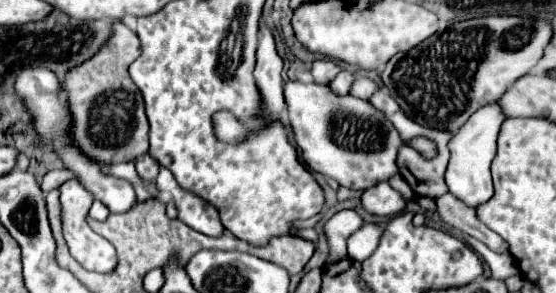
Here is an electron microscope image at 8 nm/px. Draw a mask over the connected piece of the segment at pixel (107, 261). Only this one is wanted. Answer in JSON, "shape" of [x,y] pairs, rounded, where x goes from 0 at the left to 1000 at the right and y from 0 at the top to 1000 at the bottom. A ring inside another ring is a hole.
{"shape":[[[135,611],[117,618],[106,638],[106,679],[110,679],[110,754],[113,754],[113,809],[121,823],[121,843],[128,857],[128,870],[160,925],[200,925],[207,911],[207,850],[203,836],[185,816],[182,802],[174,802],[160,761],[156,761],[156,734],[160,734],[160,706],[167,693],[167,672],[160,666],[160,652],[153,652],[153,638],[146,638],[146,625],[138,625]]]}

